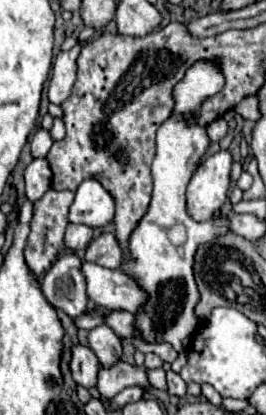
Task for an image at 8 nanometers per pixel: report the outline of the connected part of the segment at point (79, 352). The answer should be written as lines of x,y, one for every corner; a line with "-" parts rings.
75,344
71,348
69,368
71,368
71,376
77,384
81,384
85,388
95,386
95,370
99,370
99,360
95,358
91,348

